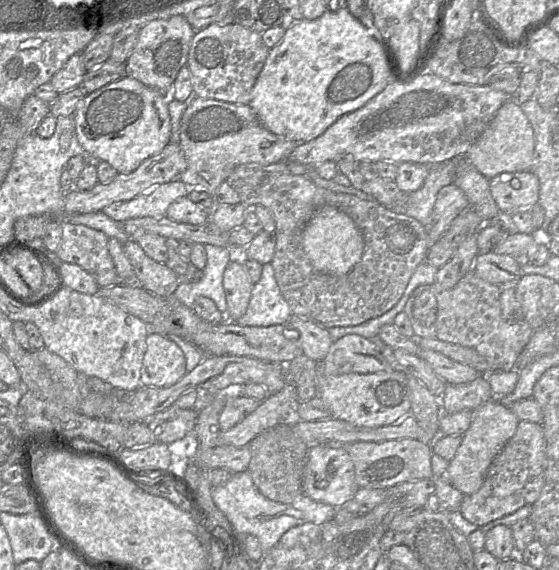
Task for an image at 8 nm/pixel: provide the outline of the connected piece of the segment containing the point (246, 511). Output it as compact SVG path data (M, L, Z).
M248 471L233 473L226 483L213 487L211 497L215 506L226 517L231 533L238 540L242 540L242 536L246 535L255 536L264 554L271 550L290 528L304 524L323 524L332 520L337 511L334 506L312 500L304 494L300 494L289 504L272 501L261 494Z

